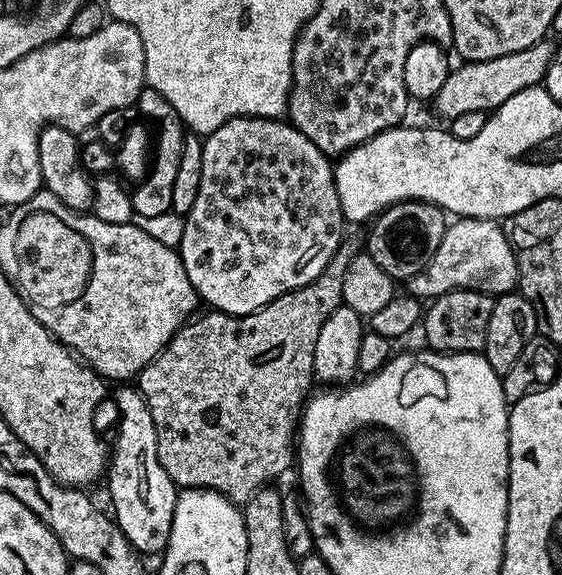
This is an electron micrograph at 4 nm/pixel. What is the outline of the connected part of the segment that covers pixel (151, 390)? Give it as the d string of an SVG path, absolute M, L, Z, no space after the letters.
M351 237L345 238L340 248L334 253L334 257L330 257L326 269L322 269L322 273L318 273L314 281L270 301L262 309L249 315L226 315L222 311L212 309L207 312L209 315L202 316L201 314L193 318L181 326L153 363L147 363L140 370L138 389L150 409L150 417L154 417L154 433L158 437L158 461L162 461L162 469L166 469L166 473L174 480L177 488L209 487L210 490L225 495L228 498L225 500L236 505L243 505L248 502L248 498L255 491L276 481L272 479L278 478L291 463L293 466L294 444L298 439L298 420L302 414L306 396L313 390L311 387L312 383L314 384L314 345L318 345L318 333L322 325L326 325L326 317L330 317L330 313L334 313L334 309L338 309L343 304L342 281L346 277L346 268L350 266L350 261L354 261L356 255L361 254L361 251L361 244L359 247Z

